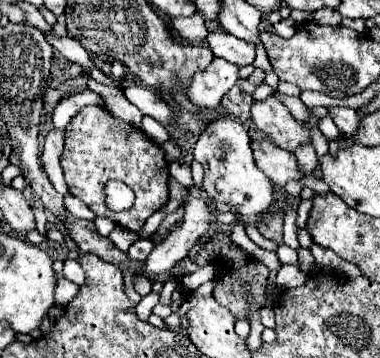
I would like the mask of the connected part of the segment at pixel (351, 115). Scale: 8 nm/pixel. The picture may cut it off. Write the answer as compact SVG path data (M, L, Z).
M329 107L329 115L333 117L335 125L343 133L343 137L353 137L359 127L359 113L349 107Z

